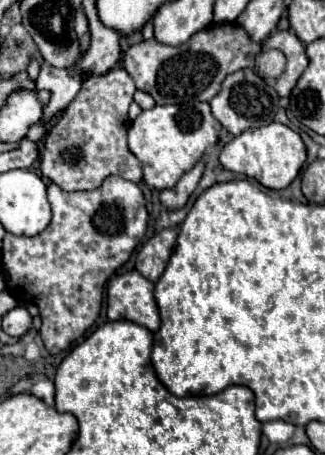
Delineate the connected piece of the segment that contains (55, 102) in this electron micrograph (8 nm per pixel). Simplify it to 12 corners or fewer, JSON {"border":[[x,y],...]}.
{"border":[[43,61],[35,85],[51,91],[41,121],[49,121],[75,99],[77,73]]}

